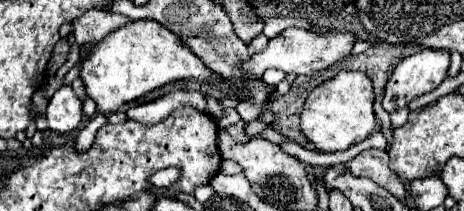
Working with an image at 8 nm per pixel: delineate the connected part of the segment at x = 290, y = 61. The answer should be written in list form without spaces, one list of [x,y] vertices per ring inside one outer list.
[[[288,28],[282,34],[278,34],[276,38],[270,40],[268,48],[260,54],[252,54],[252,58],[244,64],[240,64],[240,68],[244,72],[250,72],[254,76],[262,76],[264,70],[268,68],[278,68],[282,72],[294,72],[294,74],[312,74],[318,70],[324,70],[340,60],[344,60],[346,56],[352,54],[352,46],[356,44],[356,36],[352,32],[308,32],[308,30],[300,30],[300,28]]]

